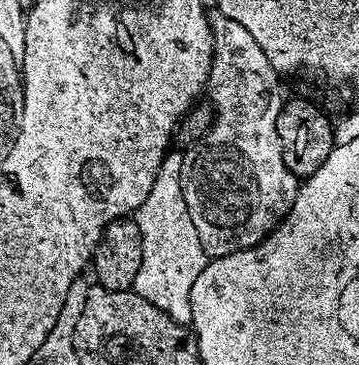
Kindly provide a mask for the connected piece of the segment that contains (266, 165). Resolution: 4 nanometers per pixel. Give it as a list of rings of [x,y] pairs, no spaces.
[[[231,20],[216,22],[216,26],[224,26],[224,30],[212,33],[213,55],[240,54],[240,62],[216,60],[208,69],[206,98],[214,111],[212,127],[206,136],[202,136],[202,140],[183,151],[180,173],[182,196],[186,200],[190,220],[194,220],[194,228],[198,228],[198,240],[202,240],[202,248],[209,259],[230,256],[239,250],[257,246],[283,222],[294,204],[298,189],[296,175],[290,172],[290,168],[286,168],[280,130],[276,126],[278,112],[285,103],[285,99],[280,98],[281,75],[276,73],[270,60],[266,60],[266,52],[258,48],[254,36],[250,36],[242,24]]]

